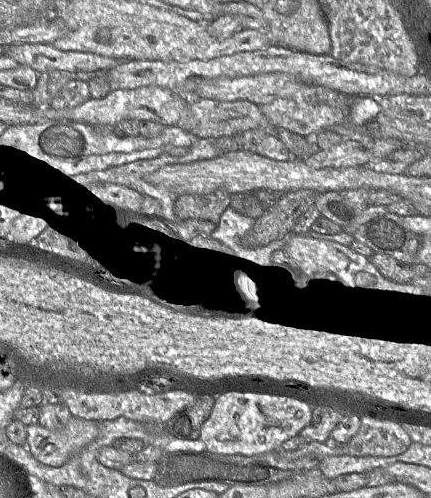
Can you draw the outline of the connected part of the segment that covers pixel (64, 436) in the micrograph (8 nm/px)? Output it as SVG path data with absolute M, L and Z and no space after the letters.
M72 417L62 429L57 430L32 424L27 426L26 447L42 464L60 467L98 434L99 422L77 417Z

